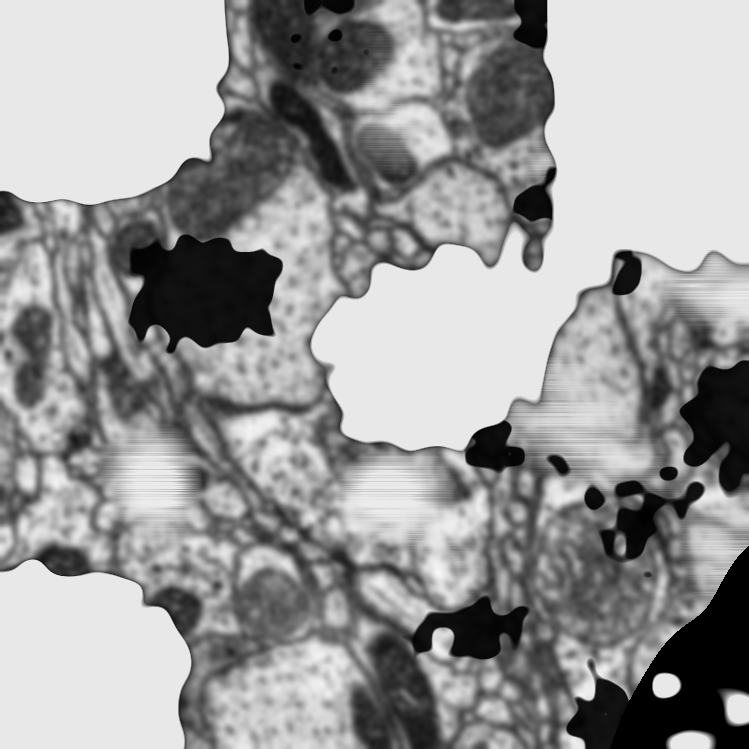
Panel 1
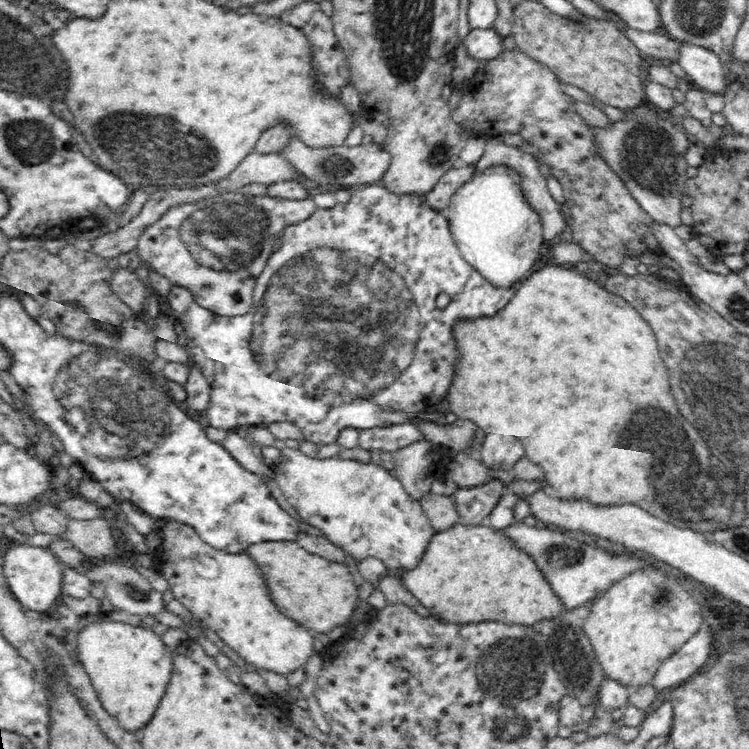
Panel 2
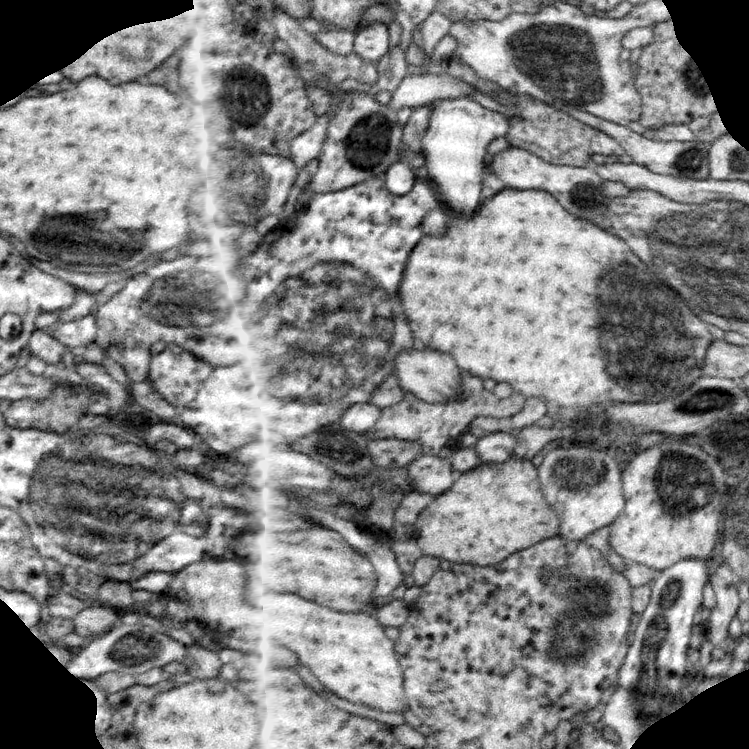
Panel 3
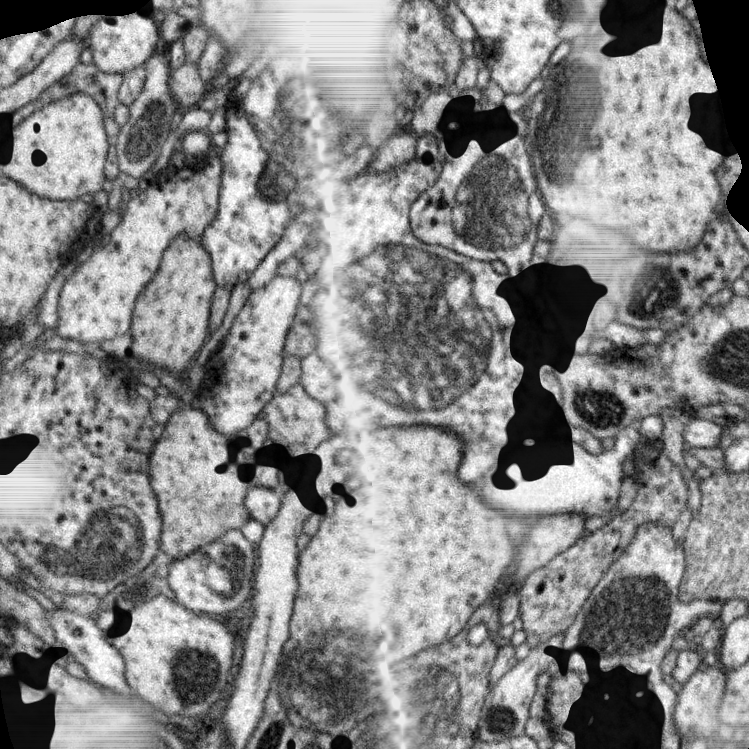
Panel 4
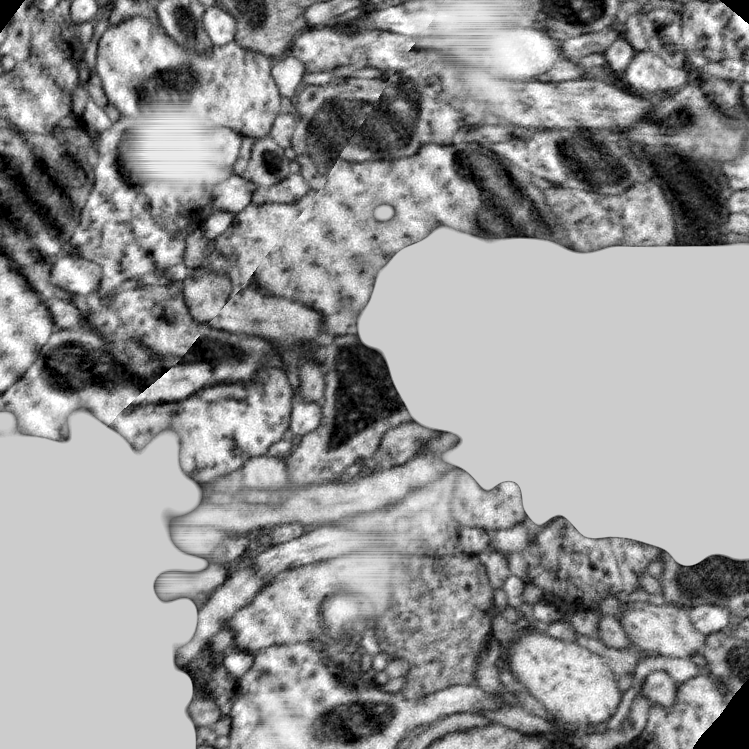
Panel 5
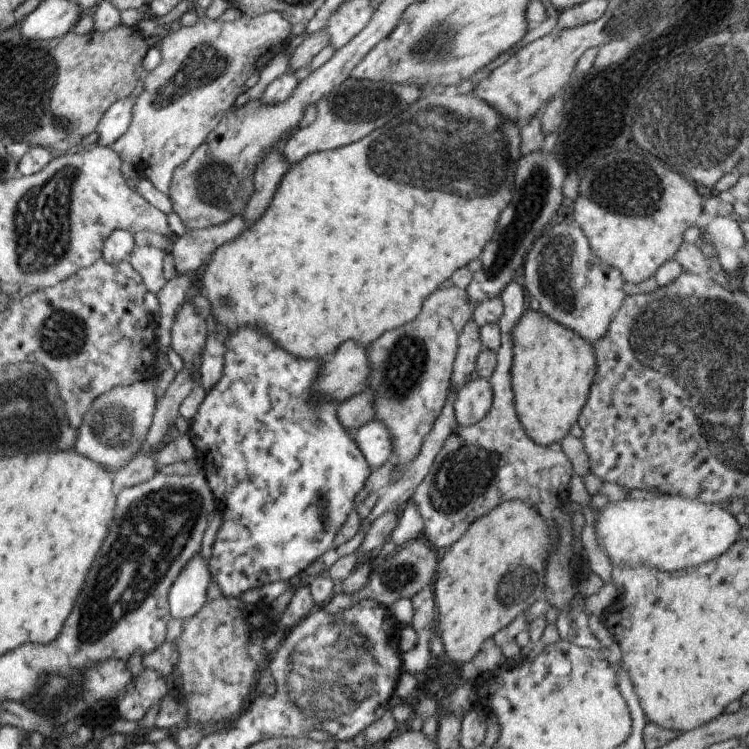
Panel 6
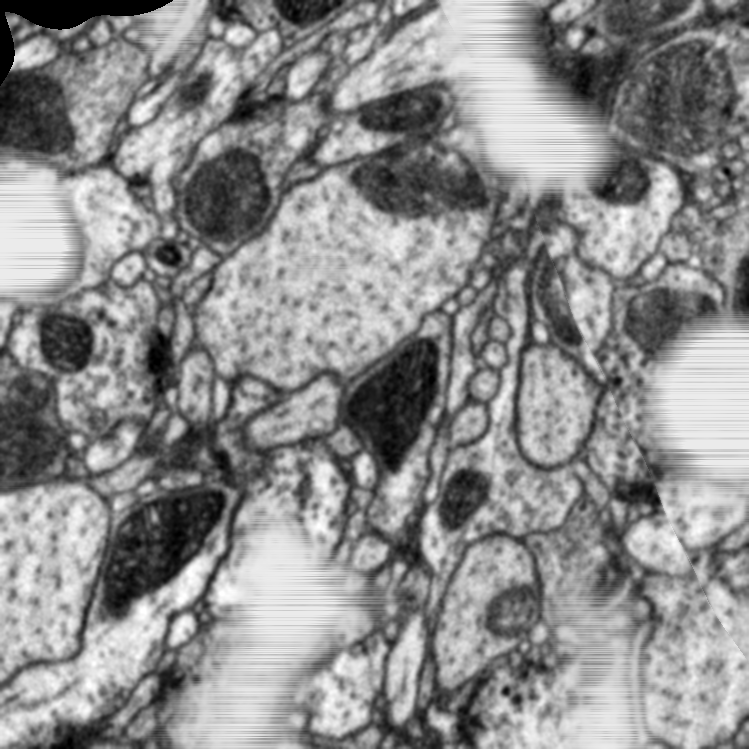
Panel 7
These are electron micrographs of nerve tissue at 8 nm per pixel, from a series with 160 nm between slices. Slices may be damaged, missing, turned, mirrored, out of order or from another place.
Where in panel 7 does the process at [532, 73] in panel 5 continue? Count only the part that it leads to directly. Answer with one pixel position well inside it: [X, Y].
[304, 74]

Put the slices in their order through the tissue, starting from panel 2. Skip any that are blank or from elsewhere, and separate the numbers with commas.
2, 4, 3, 1, 6, 7, 5

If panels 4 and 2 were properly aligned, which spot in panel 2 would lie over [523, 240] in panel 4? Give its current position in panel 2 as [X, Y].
[254, 205]

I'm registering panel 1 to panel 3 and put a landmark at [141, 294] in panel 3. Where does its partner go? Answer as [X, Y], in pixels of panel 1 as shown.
[394, 625]

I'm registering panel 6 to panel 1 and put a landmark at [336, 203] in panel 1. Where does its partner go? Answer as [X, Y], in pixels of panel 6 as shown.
[496, 247]

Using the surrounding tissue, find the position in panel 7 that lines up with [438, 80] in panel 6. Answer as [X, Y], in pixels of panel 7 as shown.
[445, 95]

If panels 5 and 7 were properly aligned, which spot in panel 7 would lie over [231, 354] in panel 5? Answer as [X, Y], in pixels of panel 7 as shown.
[253, 479]

